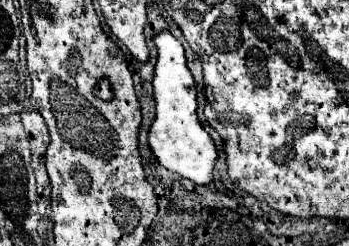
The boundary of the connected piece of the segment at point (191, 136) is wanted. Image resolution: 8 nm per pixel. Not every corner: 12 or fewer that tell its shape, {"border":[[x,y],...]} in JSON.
{"border":[[155,34],[149,150],[195,184],[213,180],[217,150],[197,120],[183,46]]}

